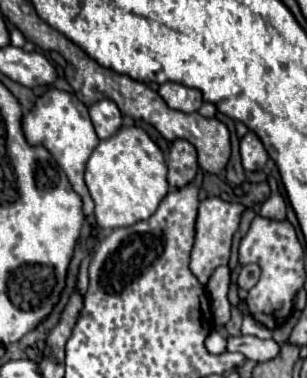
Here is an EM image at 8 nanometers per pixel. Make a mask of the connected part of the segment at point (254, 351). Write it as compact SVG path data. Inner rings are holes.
M226 334L226 350L248 352L248 360L266 362L278 356L280 346L274 340L258 340L256 336L228 336Z

